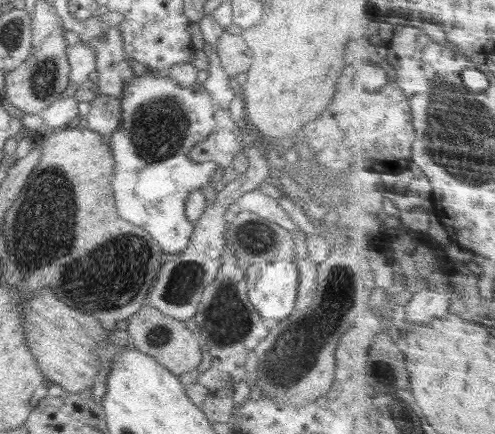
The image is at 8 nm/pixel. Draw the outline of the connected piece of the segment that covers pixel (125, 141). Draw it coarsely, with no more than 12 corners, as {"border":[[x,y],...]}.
{"border":[[155,70],[122,91],[106,144],[117,213],[164,253],[218,165],[211,94]]}

